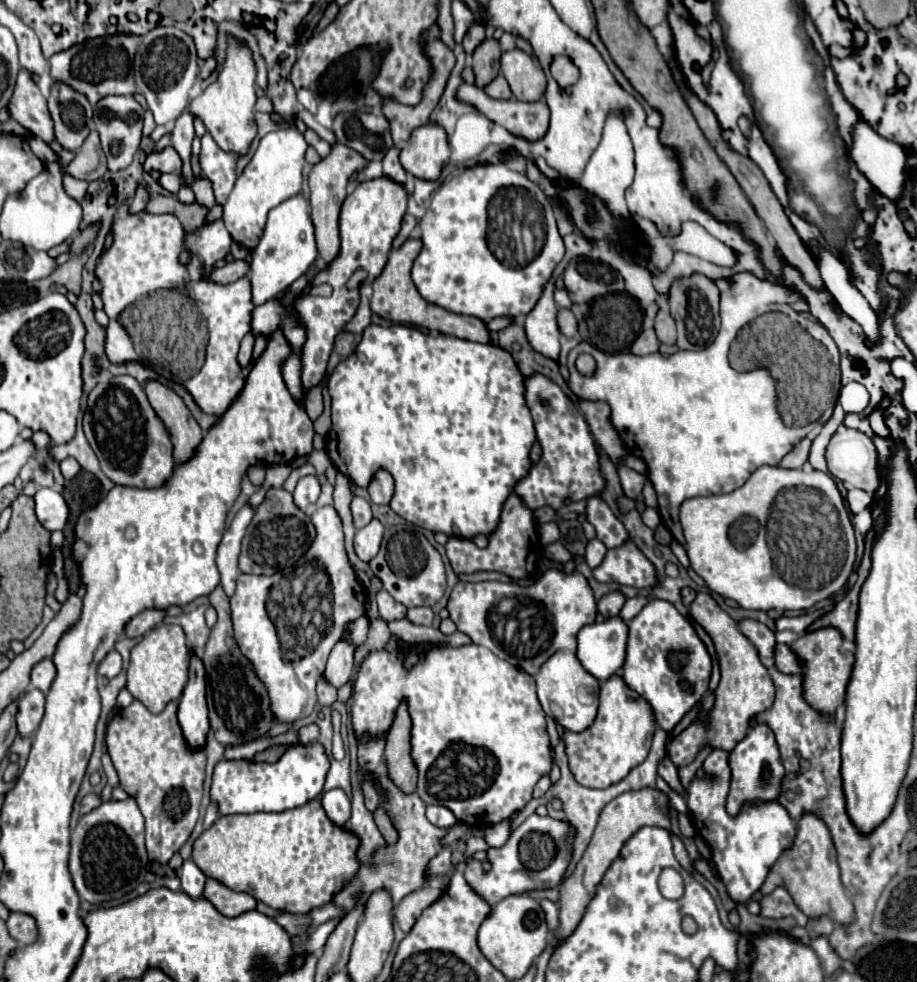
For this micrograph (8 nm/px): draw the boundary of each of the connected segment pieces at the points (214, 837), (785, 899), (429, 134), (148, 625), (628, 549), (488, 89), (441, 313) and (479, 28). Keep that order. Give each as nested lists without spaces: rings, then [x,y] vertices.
[[[310,800],[304,806],[284,810],[284,812],[254,812],[254,814],[232,814],[220,816],[212,828],[204,830],[202,836],[194,842],[192,860],[196,866],[208,876],[236,892],[248,892],[258,902],[282,912],[292,914],[308,914],[314,908],[322,908],[330,904],[330,900],[346,886],[350,878],[358,874],[360,862],[358,852],[360,838],[346,830],[344,826],[336,826],[324,812],[320,800]]]
[[[776,888],[776,892],[762,898],[762,916],[768,918],[784,918],[794,914],[794,900],[784,888]]]
[[[428,122],[416,128],[400,152],[400,162],[406,172],[412,172],[422,180],[436,180],[448,158],[448,134],[436,122]]]
[[[144,610],[140,612],[138,616],[134,616],[126,628],[124,628],[124,634],[128,638],[138,638],[138,636],[144,636],[146,632],[150,632],[154,626],[158,626],[164,618],[164,612],[162,610]]]
[[[626,540],[622,546],[608,550],[604,562],[594,570],[594,578],[598,582],[616,582],[634,588],[656,588],[658,572],[656,566],[640,552],[640,548]]]
[[[498,74],[490,84],[484,86],[484,92],[490,96],[490,98],[496,98],[496,100],[508,100],[512,98],[512,92],[508,88],[508,82],[502,74]]]
[[[408,238],[400,248],[392,250],[390,252],[390,258],[388,258],[388,264],[384,266],[382,274],[372,282],[372,298],[370,298],[370,308],[372,312],[376,312],[378,316],[386,318],[386,320],[392,320],[396,324],[412,324],[412,326],[420,326],[420,328],[426,328],[426,330],[436,330],[436,332],[442,332],[442,334],[450,334],[450,336],[456,336],[456,338],[464,338],[464,340],[474,340],[474,342],[488,342],[488,330],[486,330],[486,324],[478,318],[472,318],[472,316],[460,316],[460,314],[452,314],[436,304],[430,304],[426,302],[412,278],[410,278],[410,268],[412,268],[412,262],[414,258],[418,256],[422,248],[422,242],[420,240],[414,240],[414,238]]]
[[[480,20],[470,26],[470,30],[466,32],[466,36],[464,36],[464,40],[462,40],[462,46],[464,46],[466,54],[472,54],[474,48],[486,38],[486,36],[484,36],[484,30],[486,30],[486,28],[484,28],[484,24],[482,24]]]

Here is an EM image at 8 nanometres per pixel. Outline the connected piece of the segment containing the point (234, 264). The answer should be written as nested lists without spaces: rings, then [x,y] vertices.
[[[232,260],[232,262],[226,262],[222,268],[218,266],[216,270],[212,270],[210,278],[214,282],[220,282],[220,284],[228,284],[228,282],[234,282],[242,276],[246,276],[250,270],[250,264],[246,260]]]

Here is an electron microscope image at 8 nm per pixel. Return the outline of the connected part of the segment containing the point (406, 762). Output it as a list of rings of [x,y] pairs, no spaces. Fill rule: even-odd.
[[[404,700],[404,702],[400,702],[400,706],[396,710],[396,718],[390,728],[388,744],[386,744],[386,752],[384,752],[388,776],[404,792],[414,792],[416,780],[418,780],[416,762],[412,760],[410,732],[412,732],[412,720],[408,714],[408,702]]]

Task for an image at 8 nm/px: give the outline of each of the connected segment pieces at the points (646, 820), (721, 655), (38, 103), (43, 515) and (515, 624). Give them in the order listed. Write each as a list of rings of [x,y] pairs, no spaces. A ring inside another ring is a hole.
[[[644,788],[638,792],[624,792],[618,798],[614,798],[608,806],[604,806],[604,810],[600,812],[600,820],[594,830],[592,842],[588,844],[588,848],[586,848],[584,856],[580,858],[580,862],[576,864],[574,872],[560,884],[560,902],[558,902],[560,922],[558,922],[558,928],[552,932],[554,938],[558,940],[558,944],[578,928],[578,924],[584,916],[584,910],[590,904],[590,900],[594,898],[596,888],[602,882],[606,870],[618,858],[622,846],[636,834],[636,830],[640,830],[646,824],[654,824],[654,826],[662,826],[662,828],[670,826],[668,812],[666,812],[668,802],[670,802],[668,796],[662,794],[660,790]]]
[[[698,592],[694,602],[690,604],[690,616],[700,624],[708,636],[714,642],[718,662],[720,662],[720,684],[716,688],[716,710],[712,710],[708,726],[700,722],[692,722],[682,734],[678,734],[674,740],[666,744],[668,756],[676,766],[686,766],[694,760],[700,746],[710,744],[714,748],[722,750],[734,750],[734,746],[746,738],[750,728],[750,718],[758,712],[766,710],[774,702],[774,684],[762,666],[756,648],[750,644],[750,640],[738,630],[738,624],[716,604],[716,600],[710,594]]]
[[[20,70],[14,94],[8,102],[8,114],[30,134],[38,136],[44,142],[54,140],[52,118],[46,108],[46,98],[42,96],[36,82],[30,78],[28,70]]]
[[[40,488],[34,494],[36,500],[36,516],[44,528],[50,532],[62,530],[68,522],[68,504],[64,496],[54,488]]]
[[[548,570],[540,580],[532,586],[504,584],[504,582],[458,582],[448,600],[448,612],[452,622],[460,632],[470,636],[474,644],[482,644],[490,648],[498,658],[506,660],[512,666],[522,668],[528,674],[536,674],[540,666],[556,652],[576,652],[576,634],[596,622],[596,600],[588,580],[580,574],[564,574],[558,570]]]

